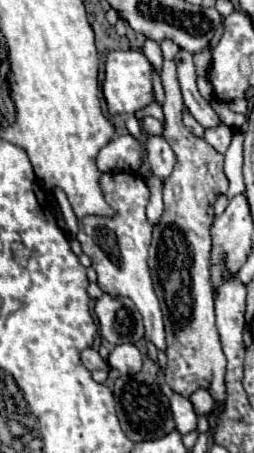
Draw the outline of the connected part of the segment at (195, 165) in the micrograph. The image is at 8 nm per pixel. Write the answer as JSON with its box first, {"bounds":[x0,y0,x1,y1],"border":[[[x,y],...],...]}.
{"bounds":[149,39,229,401],"border":[[[165,39],[161,43],[163,51],[163,71],[161,81],[165,89],[165,131],[163,137],[175,151],[177,163],[173,173],[163,181],[163,217],[161,223],[153,227],[153,243],[149,249],[149,269],[155,279],[155,293],[159,297],[165,321],[165,343],[167,343],[167,385],[187,397],[191,391],[205,387],[211,391],[215,401],[225,399],[225,355],[219,345],[219,335],[215,329],[213,313],[213,287],[209,281],[209,251],[211,235],[209,227],[213,223],[213,203],[227,191],[229,181],[223,171],[225,155],[215,151],[205,139],[193,135],[185,129],[181,121],[183,97],[175,75],[175,51],[179,47]]]}

